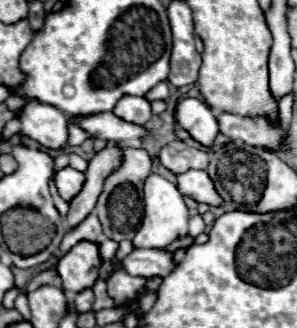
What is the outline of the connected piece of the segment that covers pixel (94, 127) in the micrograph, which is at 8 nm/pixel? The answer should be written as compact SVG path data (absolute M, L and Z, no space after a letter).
M113 112L73 116L71 122L79 124L93 138L101 138L105 142L117 142L123 146L139 146L141 138L145 136L145 128L137 124L129 124L117 118Z

